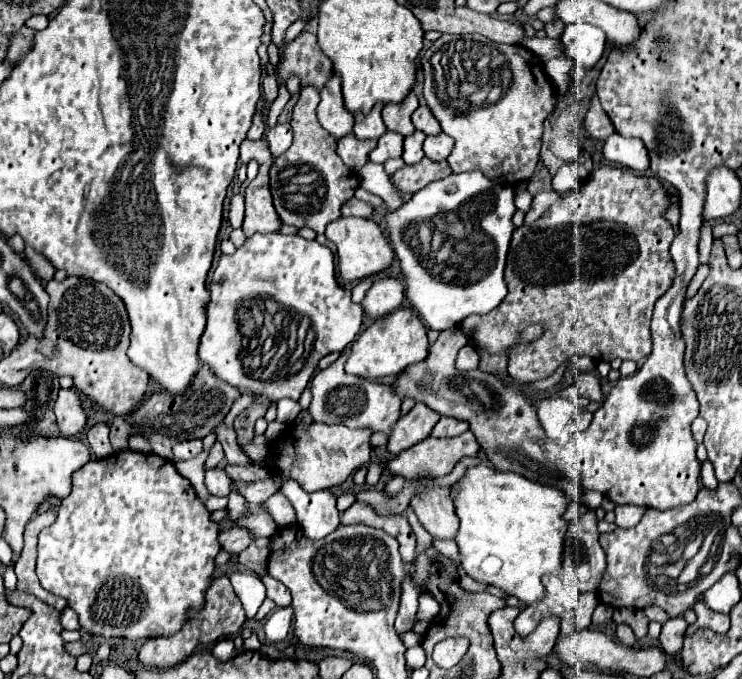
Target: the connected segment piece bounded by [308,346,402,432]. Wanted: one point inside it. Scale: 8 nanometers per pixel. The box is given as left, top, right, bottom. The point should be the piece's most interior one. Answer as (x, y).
(337, 397)

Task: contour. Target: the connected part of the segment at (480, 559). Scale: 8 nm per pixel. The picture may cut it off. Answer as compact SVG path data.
M480 464L476 468L468 468L460 478L460 492L454 498L454 508L460 518L460 530L456 534L456 544L462 554L462 568L468 576L478 580L480 584L492 584L500 588L504 594L516 596L526 606L540 602L546 598L546 590L542 588L542 576L546 574L562 574L562 556L564 542L568 536L570 522L564 520L564 512L568 510L572 498L560 488L552 488L534 480L528 480L514 472L498 472L488 464Z

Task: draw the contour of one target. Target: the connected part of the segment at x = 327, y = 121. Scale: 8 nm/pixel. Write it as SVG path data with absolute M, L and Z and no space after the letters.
M334 74L328 84L320 92L320 106L318 106L318 120L324 130L328 130L334 138L342 138L352 134L354 114L346 110L342 100L342 86L340 76Z

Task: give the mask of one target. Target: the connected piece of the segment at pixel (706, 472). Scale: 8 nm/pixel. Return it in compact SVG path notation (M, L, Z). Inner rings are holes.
M706 460L704 464L702 464L702 484L706 486L706 488L716 488L716 484L718 484L718 480L716 480L716 476L714 476L714 468L712 468L712 462L710 460Z

